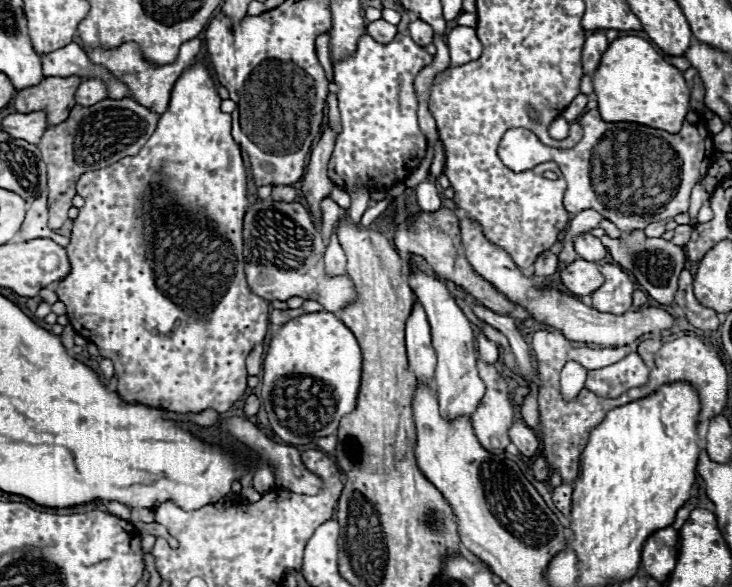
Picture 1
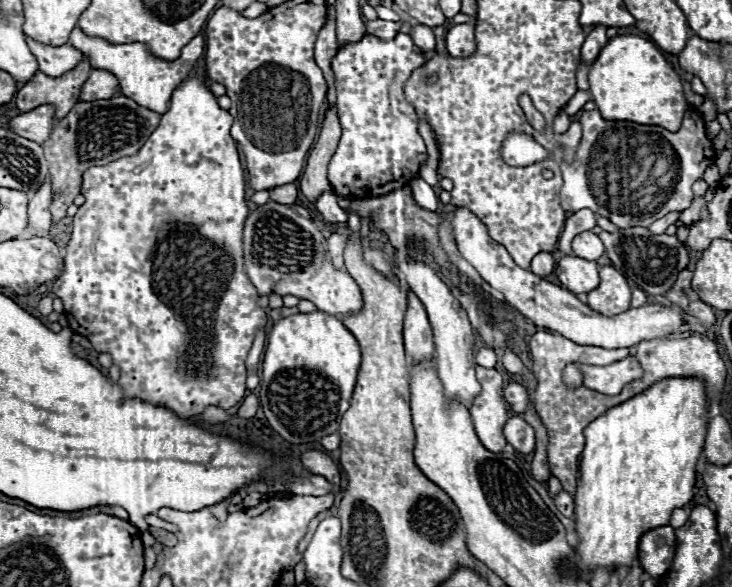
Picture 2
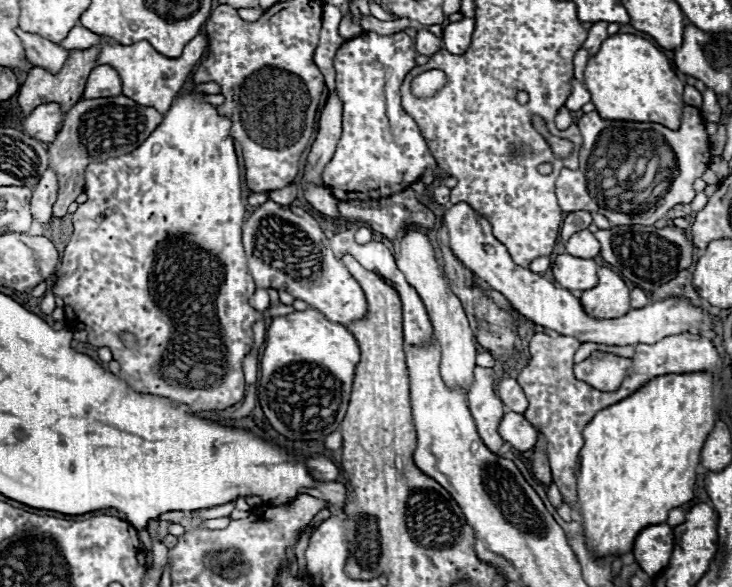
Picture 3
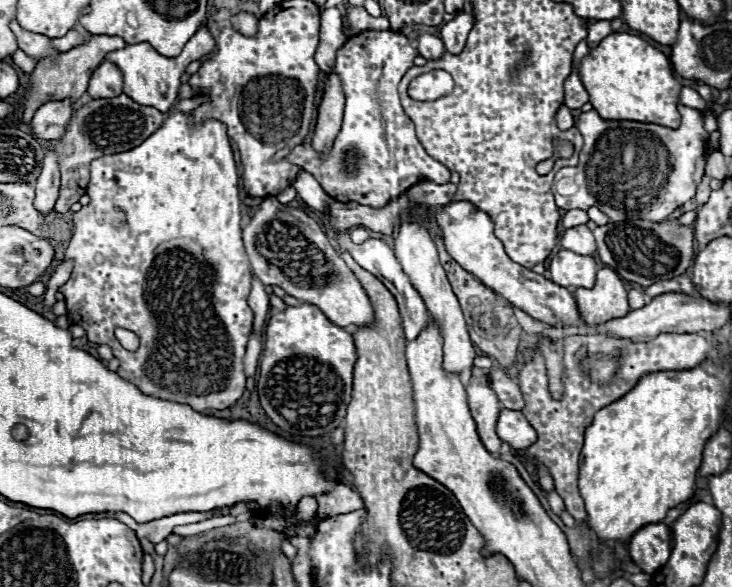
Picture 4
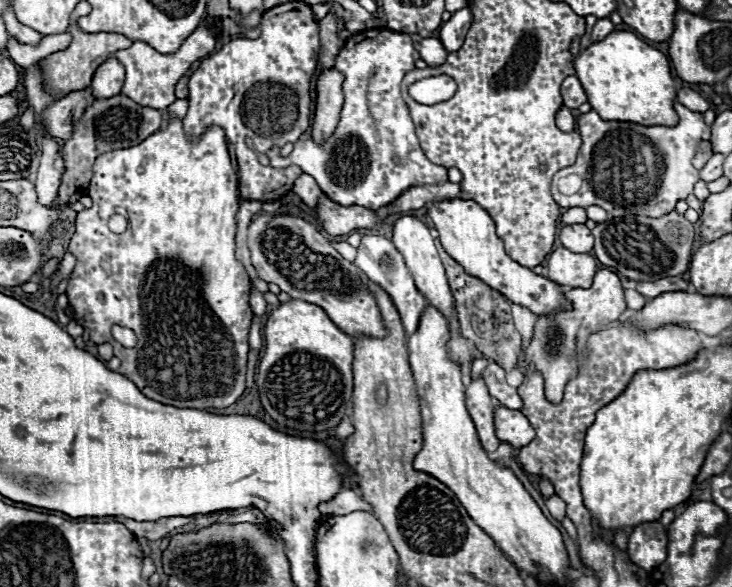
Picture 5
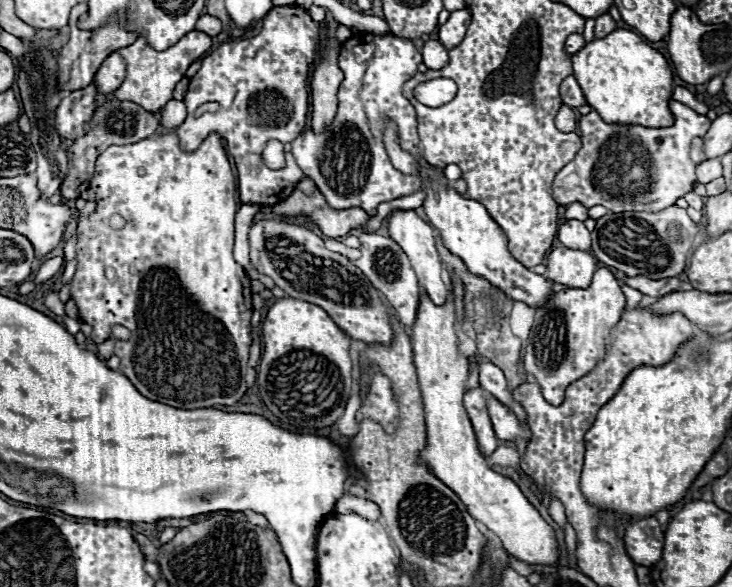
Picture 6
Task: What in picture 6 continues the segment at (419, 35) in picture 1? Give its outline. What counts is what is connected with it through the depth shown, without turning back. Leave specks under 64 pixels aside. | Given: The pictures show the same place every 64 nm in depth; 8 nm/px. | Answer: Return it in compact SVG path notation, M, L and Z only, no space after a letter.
M428 40L422 48L422 58L430 70L440 70L448 62L448 50L438 40Z

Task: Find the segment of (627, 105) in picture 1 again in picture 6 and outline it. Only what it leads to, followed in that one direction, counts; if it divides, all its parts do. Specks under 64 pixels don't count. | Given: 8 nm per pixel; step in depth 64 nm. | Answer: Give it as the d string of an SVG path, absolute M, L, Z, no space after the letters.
M618 28L606 38L588 42L572 56L572 68L586 102L602 116L606 124L646 128L674 124L674 116L668 108L672 98L672 70L666 58L650 48L638 34Z

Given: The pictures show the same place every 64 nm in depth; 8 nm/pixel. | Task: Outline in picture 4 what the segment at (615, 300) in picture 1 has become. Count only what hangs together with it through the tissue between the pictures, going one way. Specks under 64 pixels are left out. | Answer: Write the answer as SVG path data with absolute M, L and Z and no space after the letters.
M610 268L598 270L594 288L578 288L572 292L572 296L576 300L580 318L588 326L626 316L630 310L626 300L626 288L620 276Z

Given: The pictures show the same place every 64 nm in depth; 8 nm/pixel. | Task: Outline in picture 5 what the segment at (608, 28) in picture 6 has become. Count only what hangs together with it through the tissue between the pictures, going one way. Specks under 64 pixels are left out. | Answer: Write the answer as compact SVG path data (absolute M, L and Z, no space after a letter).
M600 18L596 24L594 24L594 30L592 30L592 42L600 42L602 38L606 38L606 34L610 34L614 30L614 24L610 18Z

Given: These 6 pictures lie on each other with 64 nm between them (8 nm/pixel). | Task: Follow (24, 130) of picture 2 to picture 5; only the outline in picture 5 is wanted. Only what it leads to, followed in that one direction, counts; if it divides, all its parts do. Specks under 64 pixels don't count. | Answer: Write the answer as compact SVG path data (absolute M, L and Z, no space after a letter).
M80 90L80 92L70 92L68 96L56 100L44 114L42 114L42 124L46 130L62 140L68 140L76 122L82 118L88 106L92 106L94 96L92 90Z

